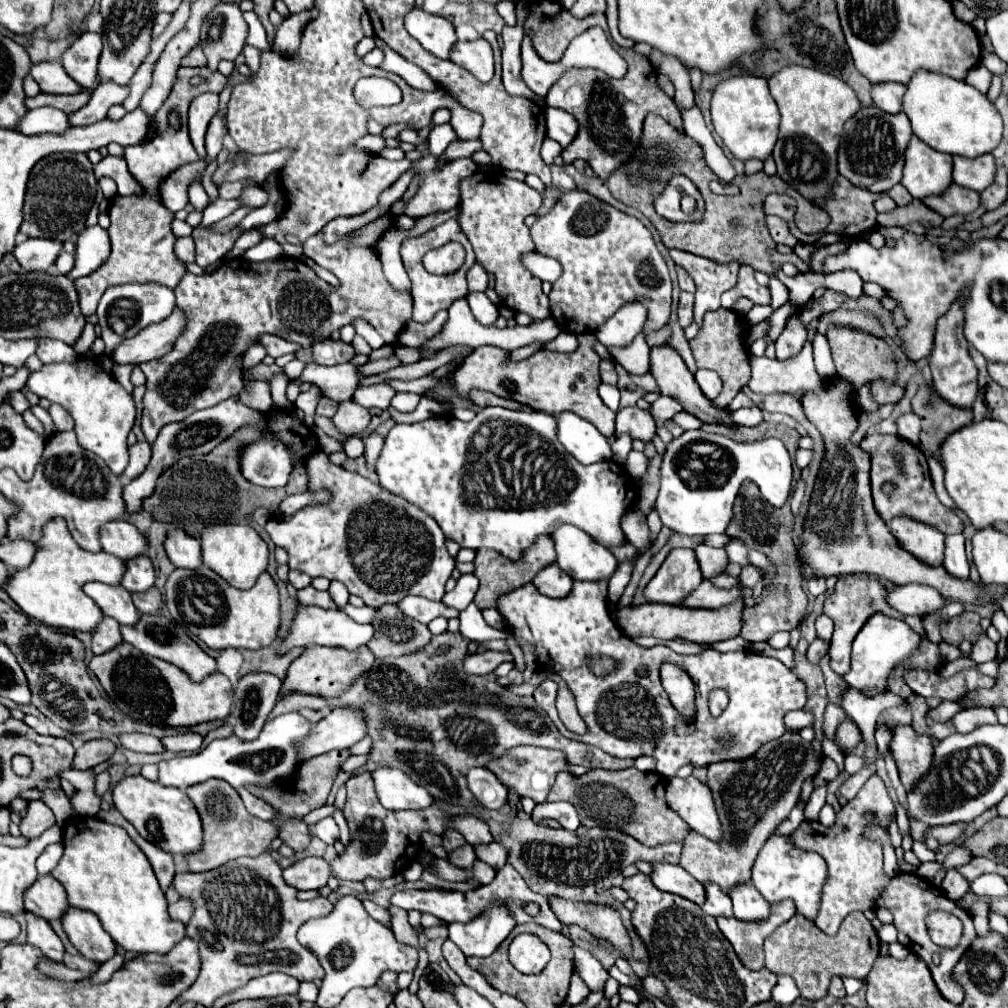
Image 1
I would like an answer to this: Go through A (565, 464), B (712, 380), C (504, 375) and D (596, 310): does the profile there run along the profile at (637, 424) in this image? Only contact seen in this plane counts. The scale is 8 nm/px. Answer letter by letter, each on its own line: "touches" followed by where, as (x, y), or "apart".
A: apart
B: apart
C: touches (614, 423)
D: apart

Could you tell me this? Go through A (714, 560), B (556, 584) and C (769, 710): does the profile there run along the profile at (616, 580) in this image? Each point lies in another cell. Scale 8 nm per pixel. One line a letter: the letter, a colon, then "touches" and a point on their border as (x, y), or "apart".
A: apart
B: apart
C: touches (607, 595)

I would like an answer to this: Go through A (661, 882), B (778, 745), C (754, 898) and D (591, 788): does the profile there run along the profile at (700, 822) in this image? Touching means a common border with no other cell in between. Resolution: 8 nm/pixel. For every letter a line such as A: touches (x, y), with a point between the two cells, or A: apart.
A: apart
B: touches (718, 817)
C: apart
D: touches (674, 809)

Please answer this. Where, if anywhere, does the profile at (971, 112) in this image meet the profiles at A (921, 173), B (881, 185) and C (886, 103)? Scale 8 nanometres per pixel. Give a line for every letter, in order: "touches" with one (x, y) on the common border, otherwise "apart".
A: touches (932, 147)
B: touches (909, 120)
C: touches (903, 97)

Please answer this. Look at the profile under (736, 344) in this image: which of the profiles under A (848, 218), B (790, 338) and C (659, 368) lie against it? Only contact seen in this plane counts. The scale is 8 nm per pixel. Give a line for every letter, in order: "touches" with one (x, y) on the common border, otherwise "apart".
A: apart
B: apart
C: touches (718, 405)

